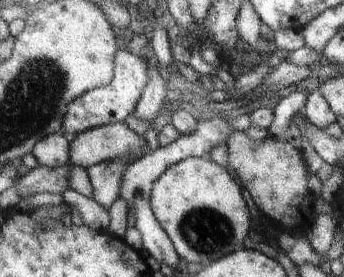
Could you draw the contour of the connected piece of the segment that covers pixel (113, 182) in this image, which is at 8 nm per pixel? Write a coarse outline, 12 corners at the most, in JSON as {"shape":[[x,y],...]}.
{"shape":[[131,161],[90,167],[96,201],[111,209]]}

